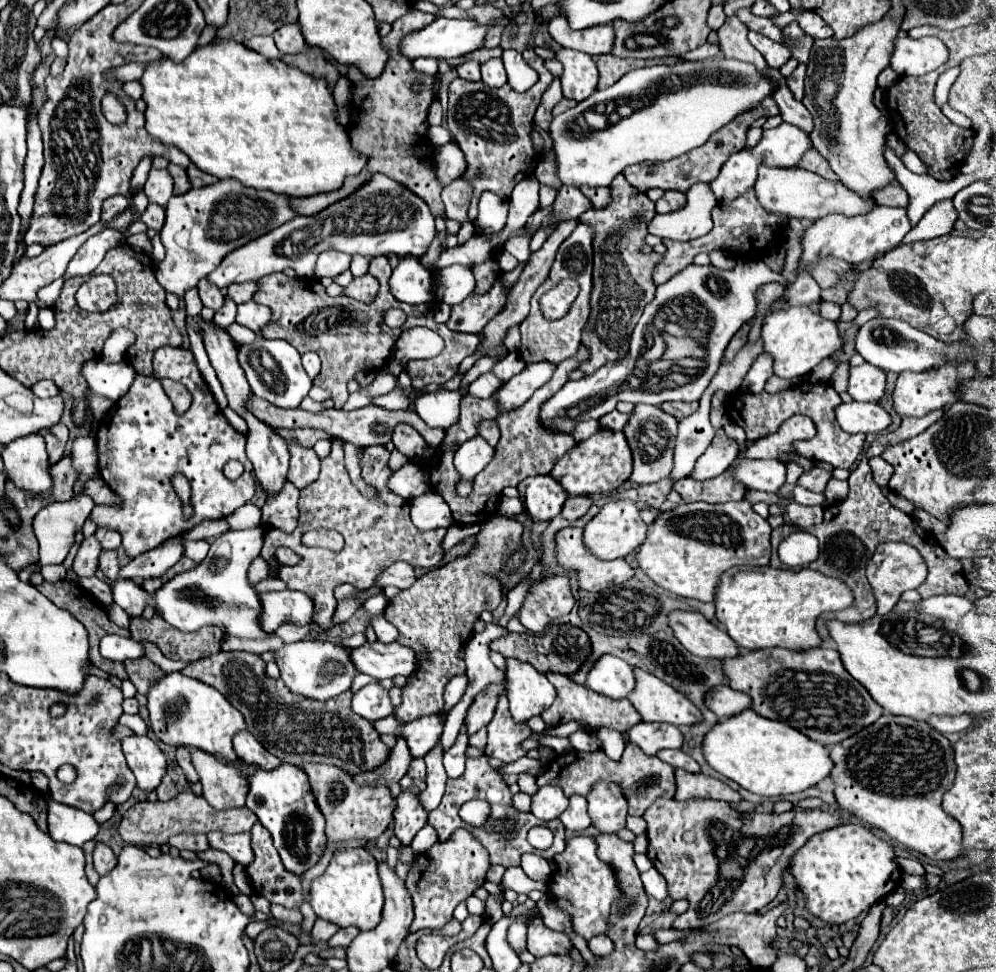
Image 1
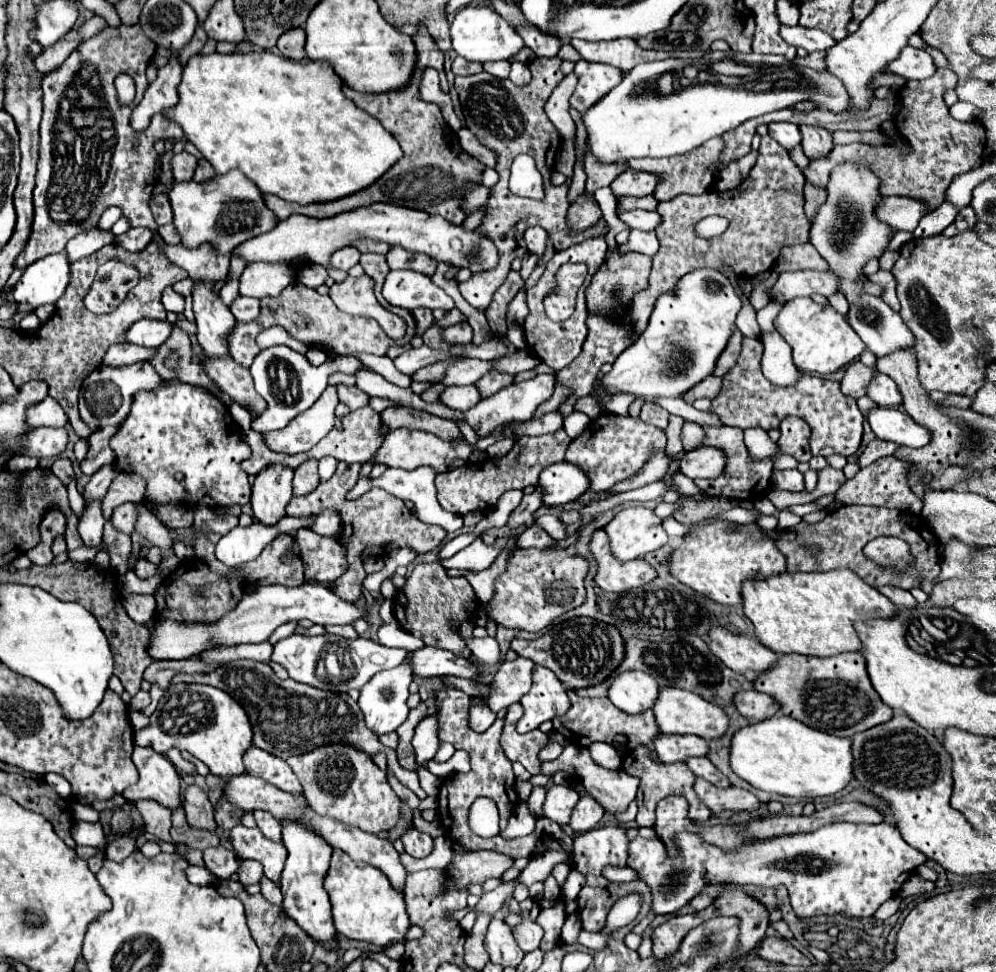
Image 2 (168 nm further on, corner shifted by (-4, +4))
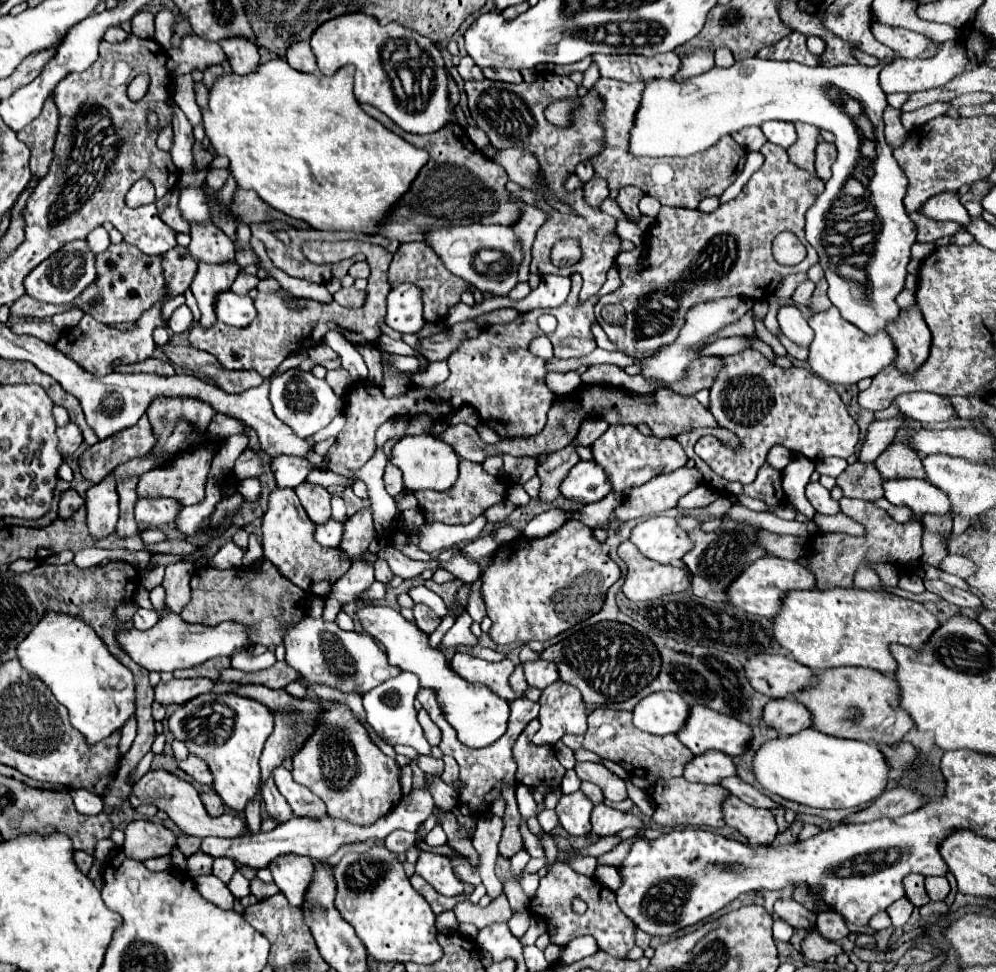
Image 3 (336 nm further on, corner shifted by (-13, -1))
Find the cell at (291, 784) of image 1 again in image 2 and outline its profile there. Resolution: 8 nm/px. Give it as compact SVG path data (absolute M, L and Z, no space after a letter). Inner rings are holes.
M300 818L280 820L280 826L282 826L282 844L288 850L286 866L284 866L282 880L280 880L280 888L282 888L282 896L284 896L282 908L292 920L296 920L296 924L306 934L310 934L314 940L322 942L328 950L334 950L336 948L336 942L334 942L336 930L334 930L332 920L330 920L332 918L330 916L330 900L328 900L328 894L322 886L328 864L330 864L332 848L318 832L314 832Z

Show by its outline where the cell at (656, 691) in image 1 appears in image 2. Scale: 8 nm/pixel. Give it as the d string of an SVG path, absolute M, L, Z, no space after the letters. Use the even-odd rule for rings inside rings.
M660 686L658 702L654 702L652 710L654 710L660 732L666 732L666 734L694 734L704 740L710 740L710 738L722 736L728 728L728 716L724 714L720 706L710 704L698 694L676 688L676 686Z

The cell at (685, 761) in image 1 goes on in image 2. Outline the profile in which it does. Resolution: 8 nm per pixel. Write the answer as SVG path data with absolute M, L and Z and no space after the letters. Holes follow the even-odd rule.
M688 758L688 760L686 760L686 766L688 766L696 776L706 778L708 782L712 782L712 784L716 784L716 786L720 786L720 788L730 786L728 778L726 778L724 774L720 774L720 772L712 766L712 762L710 762L708 758Z

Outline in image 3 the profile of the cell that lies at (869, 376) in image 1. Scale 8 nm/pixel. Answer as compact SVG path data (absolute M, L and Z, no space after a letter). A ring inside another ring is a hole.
M905 393L905 395L899 395L893 403L899 405L903 415L923 425L951 421L957 417L957 411L951 399L935 393Z

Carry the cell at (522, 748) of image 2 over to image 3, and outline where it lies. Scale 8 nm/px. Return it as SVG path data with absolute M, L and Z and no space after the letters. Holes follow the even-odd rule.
M533 719L519 735L513 747L513 757L517 763L515 777L521 785L527 785L531 789L539 785L557 789L565 775L565 767L561 767L561 763L557 761L555 749L551 745L537 747L535 743L531 743L531 735L535 735L537 731L539 731L539 721Z

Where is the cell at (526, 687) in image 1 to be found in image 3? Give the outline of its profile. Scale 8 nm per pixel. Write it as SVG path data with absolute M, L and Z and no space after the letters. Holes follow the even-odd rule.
M557 681L543 689L539 699L541 729L535 733L535 745L555 745L563 735L583 735L587 731L587 707L581 693Z

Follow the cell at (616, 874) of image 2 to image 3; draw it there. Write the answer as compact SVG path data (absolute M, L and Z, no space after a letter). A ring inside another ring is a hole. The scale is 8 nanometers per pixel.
M597 865L595 867L595 879L599 883L603 883L605 887L609 887L611 891L617 891L617 887L621 887L619 871L617 871L617 867L611 867L611 865Z

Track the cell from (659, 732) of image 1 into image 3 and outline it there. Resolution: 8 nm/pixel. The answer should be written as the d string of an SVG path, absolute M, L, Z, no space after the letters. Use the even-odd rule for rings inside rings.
M707 751L705 755L693 757L687 763L683 777L689 783L707 783L707 785L721 785L721 779L737 775L735 763L729 755L719 751Z

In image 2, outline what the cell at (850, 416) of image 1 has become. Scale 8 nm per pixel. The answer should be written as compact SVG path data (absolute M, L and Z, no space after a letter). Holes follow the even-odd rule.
M874 406L868 410L866 420L878 438L892 440L900 446L920 448L930 440L926 428L922 428L906 412L900 412L896 408Z

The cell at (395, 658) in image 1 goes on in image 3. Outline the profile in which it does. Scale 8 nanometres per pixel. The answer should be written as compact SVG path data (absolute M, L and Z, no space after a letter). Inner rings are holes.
M455 653L451 667L457 675L461 675L467 681L485 683L491 691L495 691L505 701L515 701L521 697L509 687L509 675L513 673L511 659L491 663L491 661L485 661L485 659L467 655L467 653Z

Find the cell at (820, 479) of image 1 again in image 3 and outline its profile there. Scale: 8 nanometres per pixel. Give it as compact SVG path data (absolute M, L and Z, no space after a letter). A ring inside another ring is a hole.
M855 461L839 477L837 485L843 489L845 497L861 501L877 501L883 497L882 478L875 465L865 465Z

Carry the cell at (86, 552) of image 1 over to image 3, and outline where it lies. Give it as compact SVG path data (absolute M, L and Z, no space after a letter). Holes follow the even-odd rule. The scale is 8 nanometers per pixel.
M107 475L101 483L87 491L87 525L93 537L101 539L115 531L119 517L119 497L115 491L115 479Z

